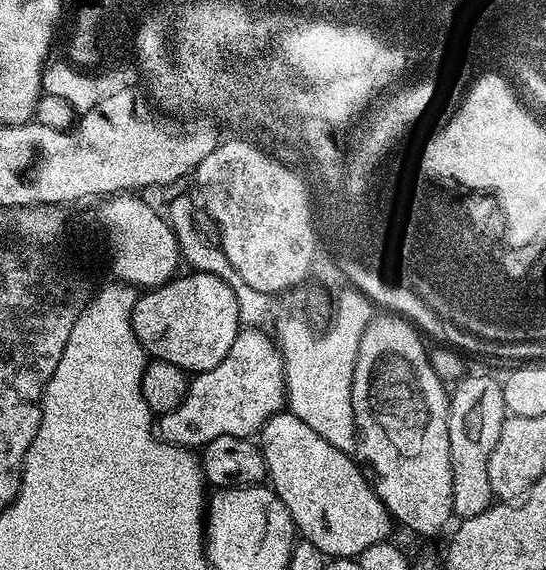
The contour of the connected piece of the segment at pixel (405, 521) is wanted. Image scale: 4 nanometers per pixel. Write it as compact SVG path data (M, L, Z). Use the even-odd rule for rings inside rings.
M378 313L365 325L357 345L355 372L351 384L351 404L355 412L359 451L369 461L368 469L377 473L375 489L394 521L429 538L437 534L453 513L453 473L449 447L449 400L446 383L435 376L429 350L412 322L392 313Z

